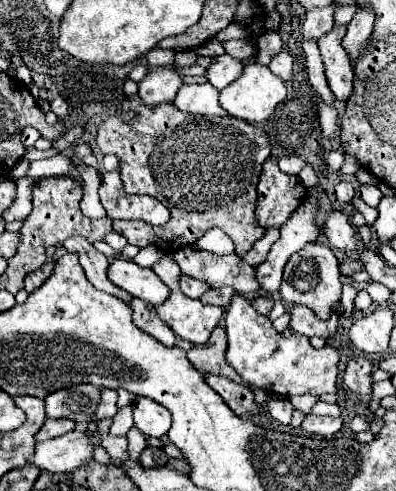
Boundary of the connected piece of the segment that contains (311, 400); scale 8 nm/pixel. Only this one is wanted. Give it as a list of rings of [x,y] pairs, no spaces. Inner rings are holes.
[[[304,394],[304,396],[294,396],[294,398],[290,398],[290,402],[292,402],[292,406],[294,406],[296,410],[308,414],[310,408],[318,402],[318,398],[316,398],[316,396],[310,396],[310,394]]]

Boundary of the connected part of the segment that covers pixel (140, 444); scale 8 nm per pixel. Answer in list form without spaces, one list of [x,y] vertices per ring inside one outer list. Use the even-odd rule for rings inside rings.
[[[130,428],[130,432],[126,434],[126,438],[128,438],[128,454],[130,454],[130,458],[134,460],[134,458],[138,458],[140,456],[140,452],[146,448],[146,438],[144,438],[144,434],[142,432],[138,432],[138,428]]]

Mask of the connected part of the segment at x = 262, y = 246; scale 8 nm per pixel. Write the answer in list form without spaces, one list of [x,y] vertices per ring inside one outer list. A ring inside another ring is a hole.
[[[266,230],[264,232],[264,236],[258,240],[258,242],[254,242],[254,246],[250,248],[250,252],[244,256],[244,260],[250,264],[250,266],[258,266],[264,258],[266,258],[266,252],[272,248],[272,244],[278,240],[278,236],[280,236],[280,230]]]

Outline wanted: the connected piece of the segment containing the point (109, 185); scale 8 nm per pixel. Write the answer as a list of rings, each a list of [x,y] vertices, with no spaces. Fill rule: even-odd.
[[[106,172],[100,184],[100,202],[112,220],[144,220],[160,226],[170,220],[170,212],[154,196],[128,194],[122,186],[120,172]]]

